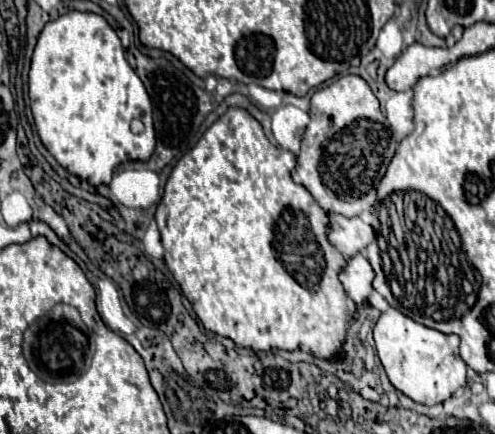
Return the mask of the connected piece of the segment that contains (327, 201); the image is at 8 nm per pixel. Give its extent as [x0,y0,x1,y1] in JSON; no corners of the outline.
[292,74,398,218]

